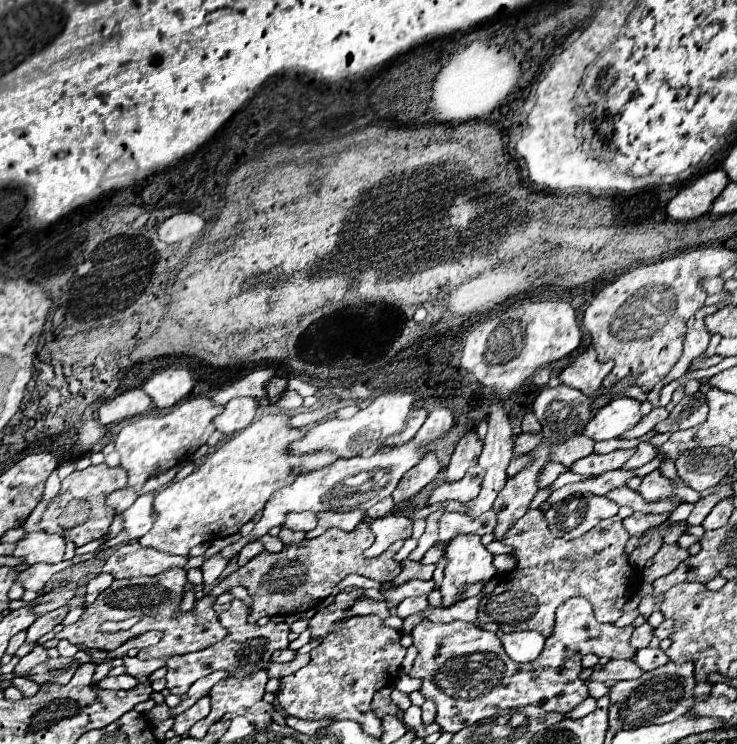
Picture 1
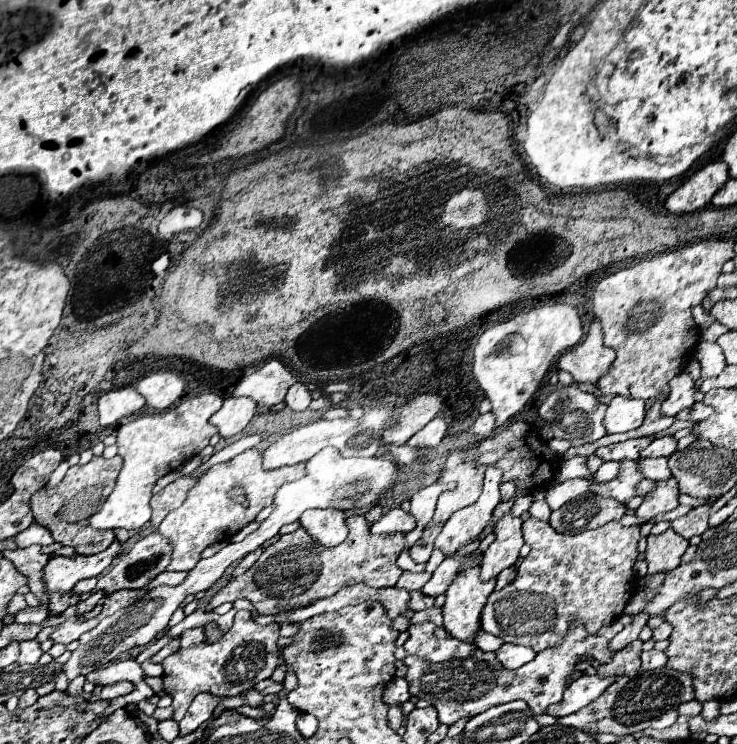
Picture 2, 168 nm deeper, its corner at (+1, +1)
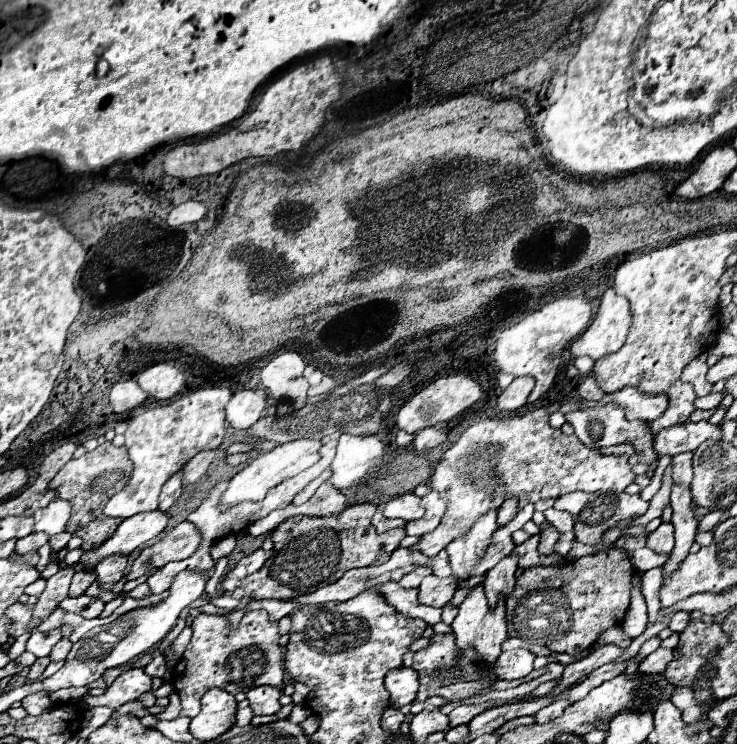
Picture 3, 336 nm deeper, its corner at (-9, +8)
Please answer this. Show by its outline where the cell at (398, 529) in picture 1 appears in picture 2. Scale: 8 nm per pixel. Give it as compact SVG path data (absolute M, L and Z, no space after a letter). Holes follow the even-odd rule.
M395 507L391 511L387 511L377 523L371 525L371 533L409 533L415 529L415 517L411 513L405 513L401 507Z

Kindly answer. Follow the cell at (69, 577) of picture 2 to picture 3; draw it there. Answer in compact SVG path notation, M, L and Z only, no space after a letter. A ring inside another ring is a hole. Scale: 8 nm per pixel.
M161 510L141 512L141 514L135 514L127 520L123 520L107 542L103 542L101 546L97 546L93 550L83 552L83 556L77 562L79 568L91 572L107 556L113 556L113 554L129 556L135 548L139 548L141 544L149 542L159 532L163 532L163 528L167 526L167 520L169 520L169 516L163 514Z

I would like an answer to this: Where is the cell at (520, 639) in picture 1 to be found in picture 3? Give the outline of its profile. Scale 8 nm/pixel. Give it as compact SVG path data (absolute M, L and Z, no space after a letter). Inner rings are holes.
M525 648L501 652L501 656L495 662L495 668L497 668L495 674L499 674L499 678L503 680L525 678L533 672L533 660L535 660L535 654Z

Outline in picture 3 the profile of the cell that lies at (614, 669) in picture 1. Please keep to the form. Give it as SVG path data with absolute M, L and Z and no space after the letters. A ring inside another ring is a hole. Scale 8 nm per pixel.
M555 700L555 702L551 702L549 706L545 706L543 710L539 710L539 712L535 714L535 718L537 718L537 722L549 722L549 720L557 718L567 706L569 706L567 700Z

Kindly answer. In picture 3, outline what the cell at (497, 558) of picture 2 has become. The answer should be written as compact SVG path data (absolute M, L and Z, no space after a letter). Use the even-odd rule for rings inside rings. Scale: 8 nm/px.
M507 554L503 560L499 560L487 574L483 580L483 588L485 588L485 596L489 600L491 606L495 606L497 596L499 594L509 594L515 586L515 570L517 570L517 562L519 556L517 554Z

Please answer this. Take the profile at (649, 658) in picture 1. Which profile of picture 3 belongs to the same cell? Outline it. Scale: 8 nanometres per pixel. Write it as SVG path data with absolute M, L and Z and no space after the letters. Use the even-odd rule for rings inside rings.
M657 648L655 652L651 652L641 664L639 670L641 672L649 672L649 674L659 674L667 668L667 664L673 660L673 650L671 648Z

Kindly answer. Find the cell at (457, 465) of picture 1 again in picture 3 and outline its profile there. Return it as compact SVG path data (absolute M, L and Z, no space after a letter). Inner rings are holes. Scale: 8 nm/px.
M531 376L515 378L511 382L511 386L497 398L497 410L499 412L515 412L515 410L519 410L525 404L527 394L533 390L533 386L535 386L535 380Z

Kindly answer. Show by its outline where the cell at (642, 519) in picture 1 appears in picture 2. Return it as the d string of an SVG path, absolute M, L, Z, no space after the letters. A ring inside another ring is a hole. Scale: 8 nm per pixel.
M669 477L665 481L657 481L655 487L643 497L641 507L635 511L637 517L651 519L663 511L671 511L679 505L679 489L677 489L677 479Z

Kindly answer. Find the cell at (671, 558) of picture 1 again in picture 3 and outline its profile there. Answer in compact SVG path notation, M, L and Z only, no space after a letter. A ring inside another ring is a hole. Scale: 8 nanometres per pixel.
M663 522L655 532L647 536L647 548L657 554L669 554L673 550L673 526Z

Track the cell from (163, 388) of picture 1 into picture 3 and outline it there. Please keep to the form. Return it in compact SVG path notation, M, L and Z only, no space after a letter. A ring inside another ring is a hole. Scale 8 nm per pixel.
M169 362L153 364L137 374L139 386L155 400L171 400L185 384L185 376Z

